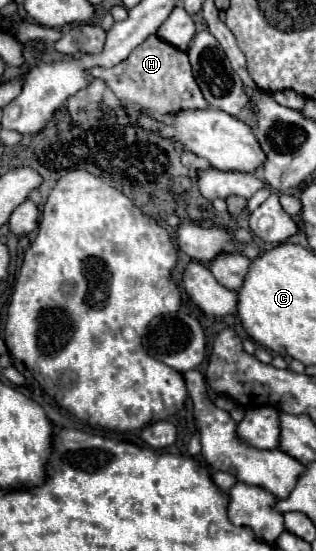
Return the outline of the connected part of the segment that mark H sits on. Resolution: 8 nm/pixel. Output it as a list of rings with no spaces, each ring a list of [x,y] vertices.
[[[154,34],[150,38],[146,38],[144,44],[136,46],[132,50],[132,54],[124,60],[124,66],[120,64],[120,66],[106,68],[106,70],[94,68],[90,74],[94,78],[104,80],[106,86],[112,88],[112,92],[120,100],[124,100],[126,104],[146,108],[154,114],[172,116],[180,110],[204,110],[204,108],[208,108],[208,102],[204,100],[198,84],[194,82],[186,52],[178,50],[176,46],[170,46],[164,40],[160,42],[160,38],[154,36]]]

